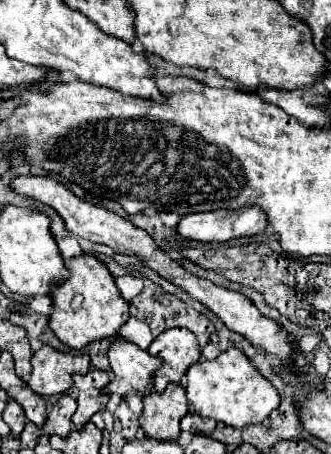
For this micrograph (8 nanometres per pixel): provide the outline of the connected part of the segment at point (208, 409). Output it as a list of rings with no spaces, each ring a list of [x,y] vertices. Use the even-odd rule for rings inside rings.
[[[229,347],[213,361],[199,361],[197,365],[191,365],[185,375],[187,399],[193,405],[195,413],[201,417],[211,417],[231,427],[245,427],[251,423],[261,423],[273,409],[279,407],[277,389],[237,347]]]

